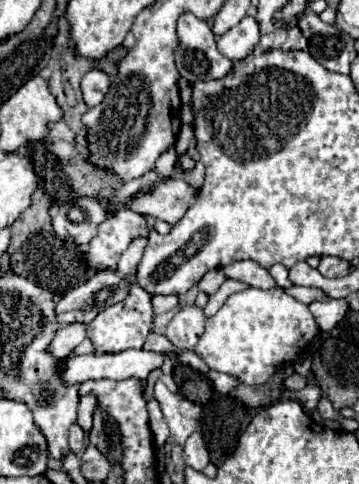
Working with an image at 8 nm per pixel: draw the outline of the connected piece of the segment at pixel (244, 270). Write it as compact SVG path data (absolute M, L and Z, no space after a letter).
M242 260L242 262L228 264L228 266L224 266L224 274L226 274L226 278L240 280L240 282L252 286L252 288L260 288L260 290L278 288L278 284L268 274L268 270L264 270L262 266L258 266L252 260Z

